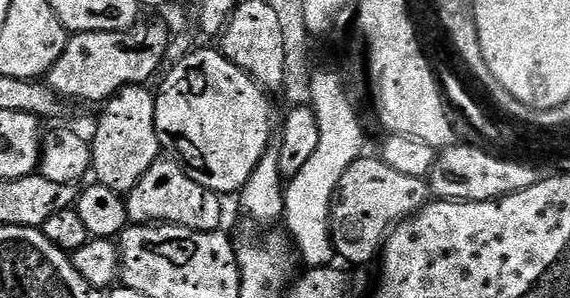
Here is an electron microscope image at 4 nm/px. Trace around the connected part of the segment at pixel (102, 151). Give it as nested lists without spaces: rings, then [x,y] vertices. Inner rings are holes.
[[[145,85],[125,86],[121,92],[115,94],[113,98],[105,103],[106,111],[102,114],[102,119],[98,122],[98,131],[92,137],[92,174],[97,185],[112,188],[117,194],[123,196],[129,194],[136,184],[140,184],[140,176],[152,168],[152,164],[157,162],[163,153],[161,144],[158,142],[156,132],[156,108],[154,107],[155,95],[146,91]]]

